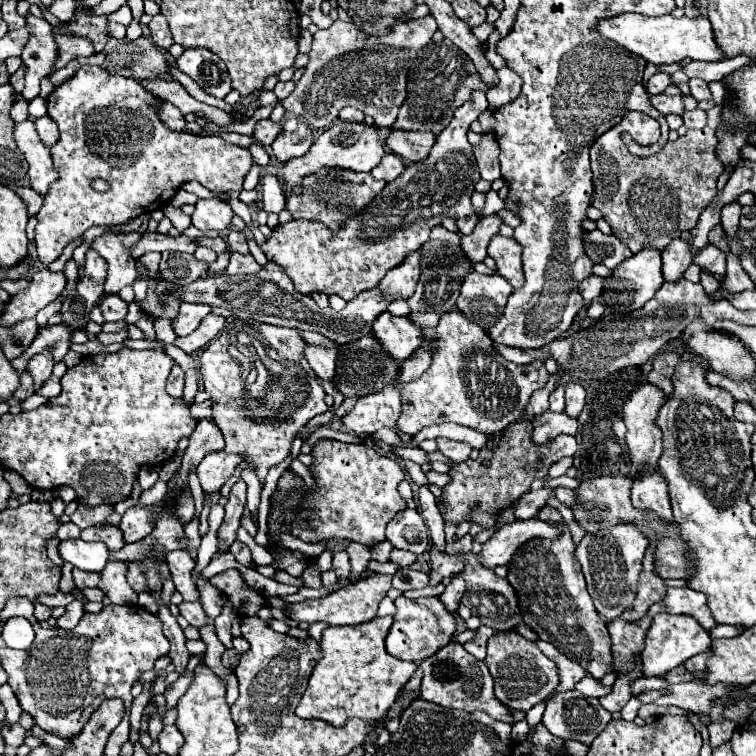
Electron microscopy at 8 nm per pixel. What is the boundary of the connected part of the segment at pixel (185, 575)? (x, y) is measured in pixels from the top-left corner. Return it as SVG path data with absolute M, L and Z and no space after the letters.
M171 551L167 553L167 563L173 575L175 589L183 595L185 601L199 601L199 589L191 579L191 571L195 567L195 561L183 553L183 551Z

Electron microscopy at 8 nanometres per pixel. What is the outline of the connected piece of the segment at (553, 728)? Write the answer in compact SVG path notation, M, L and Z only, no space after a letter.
M565 691L547 701L541 723L555 737L577 739L589 745L609 721L611 715L601 707L599 699L583 699L579 691Z

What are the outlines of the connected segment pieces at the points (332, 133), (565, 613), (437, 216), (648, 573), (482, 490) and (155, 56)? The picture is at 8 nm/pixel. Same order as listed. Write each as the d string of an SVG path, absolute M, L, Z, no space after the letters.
M345 121L335 123L331 129L327 129L323 135L317 137L317 141L311 145L311 149L305 157L289 159L277 171L277 179L283 187L283 193L285 193L285 189L289 189L291 193L299 195L301 193L301 181L305 177L317 173L319 169L349 169L349 171L369 173L373 167L379 165L379 161L383 157L383 143L377 141L377 135L379 135L379 129L369 127L365 123L345 123Z
M543 505L537 519L561 525L561 537L557 537L557 541L527 541L521 549L517 549L507 565L507 581L517 593L525 625L533 629L541 641L553 643L561 653L577 661L585 671L589 671L589 665L611 665L611 637L607 623L597 615L587 593L581 565L575 559L575 543L569 529L563 525L561 513L549 505Z
M473 91L473 97L457 109L453 121L437 137L437 145L433 145L429 157L407 165L401 177L387 183L369 203L369 209L347 219L341 233L335 235L319 221L291 219L289 223L279 223L259 249L289 275L299 293L309 295L323 291L351 301L359 293L377 287L389 269L401 265L409 253L417 251L429 239L431 227L441 223L441 217L457 215L459 231L469 235L477 223L471 193L481 177L471 153L471 143L467 141L467 131L485 109L485 93Z
M649 545L649 549L645 551L645 557L643 557L643 567L641 567L641 573L639 573L639 583L637 583L637 597L633 601L633 605L629 609L625 609L625 613L621 615L623 621L629 621L629 623L637 623L641 617L647 615L649 607L663 601L665 597L665 583L663 579L659 579L655 575L655 565L653 565L653 557L655 557L655 549L653 545Z
M551 375L549 383L535 391L527 409L525 409L525 417L519 423L513 423L507 427L507 441L495 449L487 449L483 447L479 451L479 457L475 461L467 461L461 465L455 465L451 469L451 477L453 481L443 487L443 507L441 507L441 515L453 523L459 525L461 519L467 519L469 509L477 507L477 509L485 509L485 511L495 511L501 507L509 507L515 499L519 499L523 493L529 491L531 481L535 479L543 479L547 477L547 471L553 463L557 463L563 457L573 457L577 451L577 441L575 437L569 435L561 435L545 445L533 445L531 443L531 431L533 431L533 417L539 417L541 413L545 413L549 409L549 393L555 385L555 375Z
M141 37L137 41L129 41L129 39L111 39L105 47L105 51L97 53L97 55L91 55L91 57L79 57L79 59L73 59L69 61L63 69L57 69L49 75L49 81L57 87L61 83L65 83L69 77L73 77L73 73L77 73L79 67L83 65L99 65L103 69L107 69L109 73L113 75L123 75L123 77L131 77L135 81L143 81L143 79L157 79L159 73L167 73L167 61L163 57L163 53L153 45L153 41L149 37Z

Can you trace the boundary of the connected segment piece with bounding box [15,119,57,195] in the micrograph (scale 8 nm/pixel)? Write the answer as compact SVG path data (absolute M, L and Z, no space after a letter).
M31 119L15 125L15 141L29 163L31 189L45 195L49 191L49 185L57 181L57 171L53 169L51 153L45 147L45 143L39 139L35 123Z

